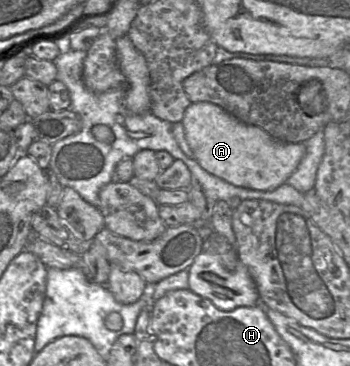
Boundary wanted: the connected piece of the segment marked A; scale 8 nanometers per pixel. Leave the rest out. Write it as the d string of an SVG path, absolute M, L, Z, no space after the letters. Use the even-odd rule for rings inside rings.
M194 102L182 119L187 142L198 164L210 174L238 187L272 191L285 184L306 153L304 143L286 143L246 124L211 102Z

